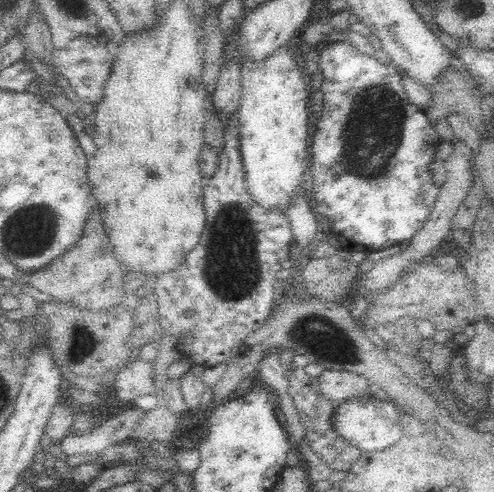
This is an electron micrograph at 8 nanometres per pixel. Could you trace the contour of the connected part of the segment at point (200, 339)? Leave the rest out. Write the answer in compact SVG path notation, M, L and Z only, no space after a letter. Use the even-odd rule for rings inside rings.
M238 112L232 113L225 127L225 147L219 153L219 165L203 190L203 204L206 212L206 228L200 244L186 256L186 260L168 274L162 274L156 282L156 296L160 310L153 308L152 329L170 332L180 344L179 355L185 356L198 366L199 370L210 368L222 362L231 361L238 352L242 341L251 332L258 330L270 316L277 304L279 291L274 290L277 272L282 262L290 260L290 248L294 244L293 228L285 212L280 209L259 206L246 189L246 171L240 153L240 121ZM186 335L186 341L181 339Z

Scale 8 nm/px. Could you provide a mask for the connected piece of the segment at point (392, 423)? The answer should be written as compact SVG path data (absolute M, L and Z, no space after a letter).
M360 396L336 404L332 425L338 431L338 435L344 437L350 445L358 447L361 451L376 452L390 448L402 438L401 420L395 402L373 396Z

